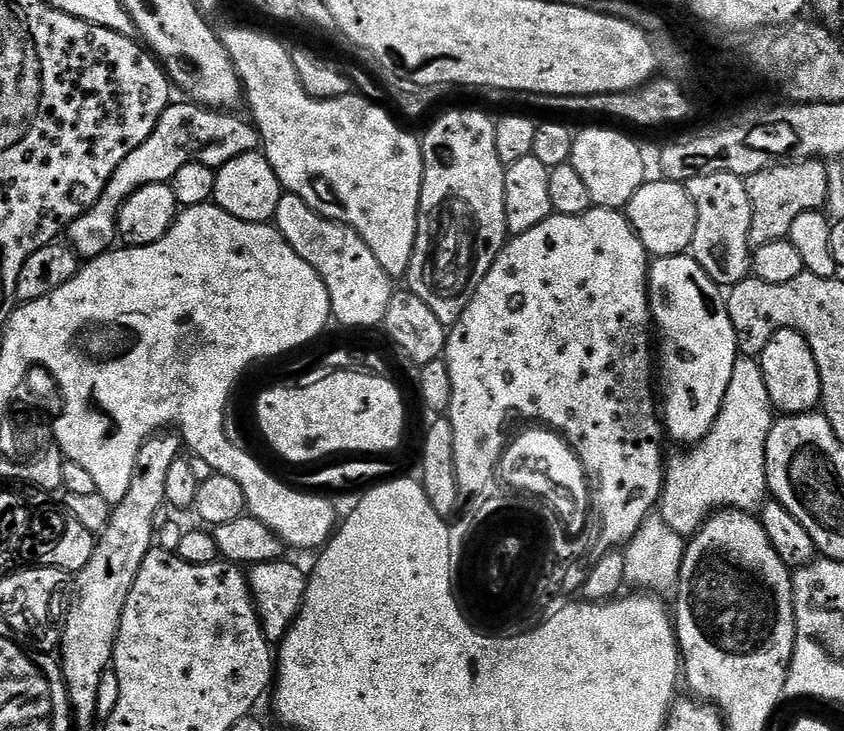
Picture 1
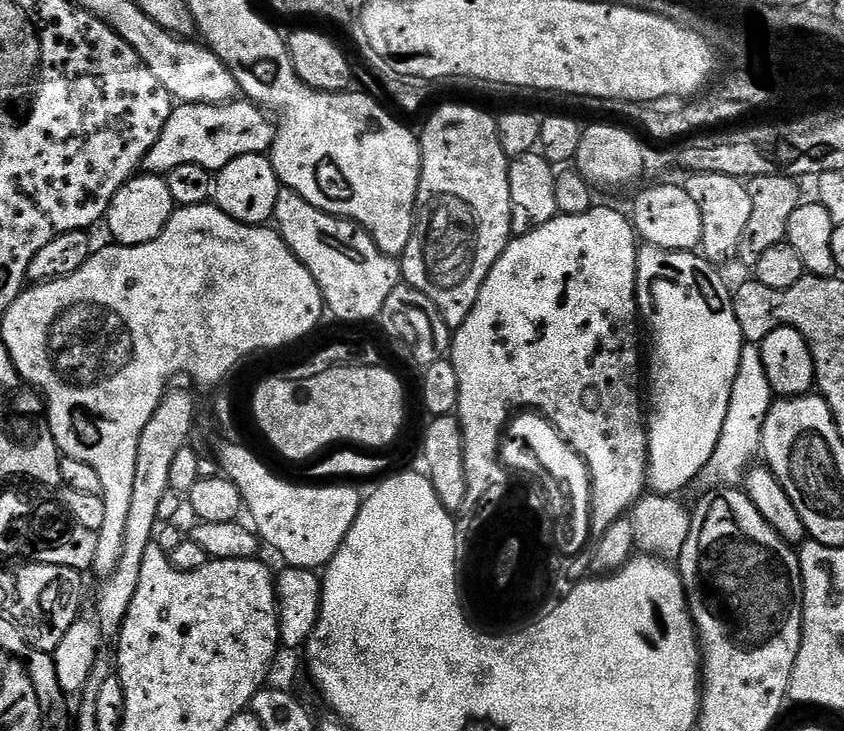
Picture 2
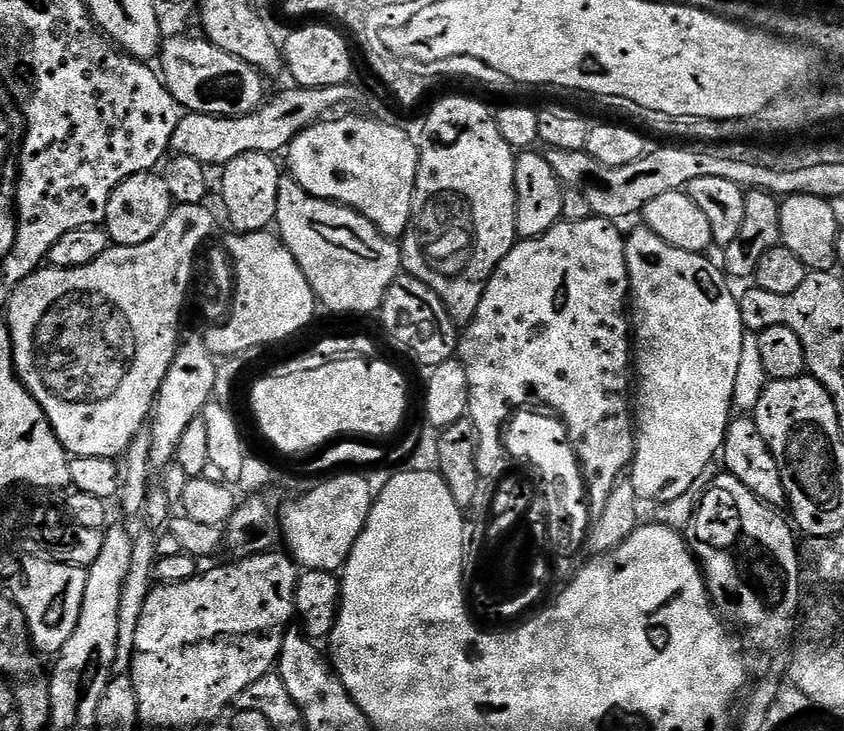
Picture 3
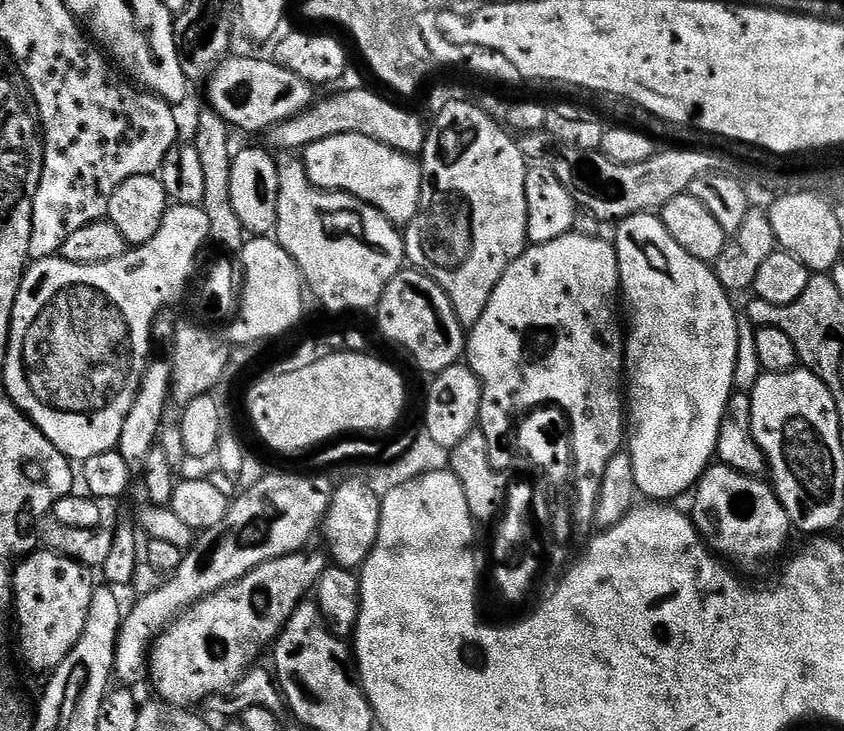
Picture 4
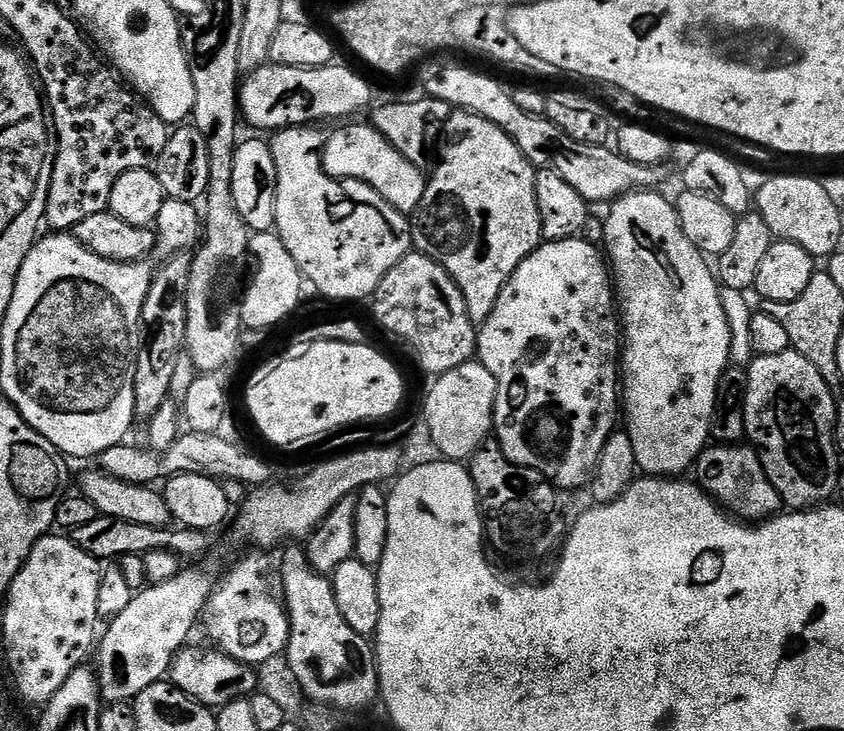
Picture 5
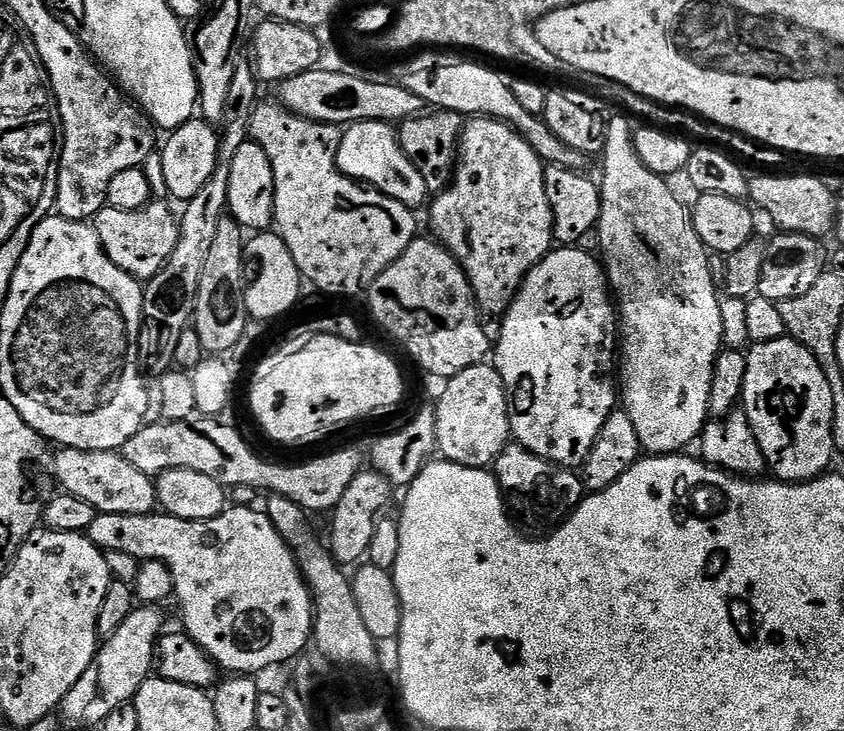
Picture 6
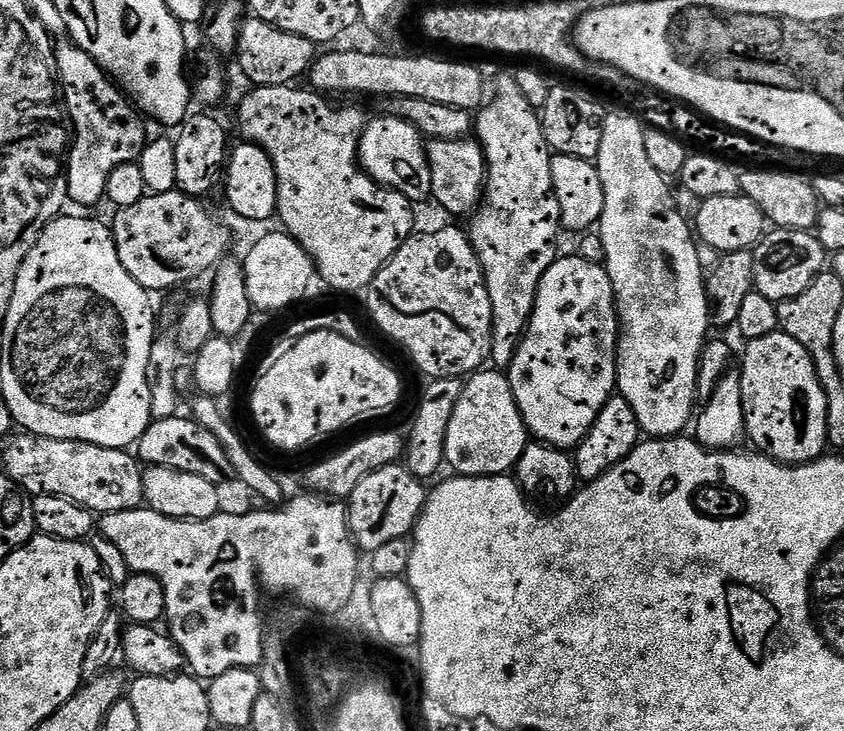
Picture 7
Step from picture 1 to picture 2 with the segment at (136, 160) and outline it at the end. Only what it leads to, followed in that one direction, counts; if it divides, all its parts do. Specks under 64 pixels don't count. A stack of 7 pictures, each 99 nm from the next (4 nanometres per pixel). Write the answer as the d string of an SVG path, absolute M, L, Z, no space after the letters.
M237 98L231 104L177 103L158 142L150 154L146 154L142 168L148 174L166 174L174 170L174 166L193 164L215 174L234 158L267 153L275 137L276 125L266 115L265 109L247 98Z

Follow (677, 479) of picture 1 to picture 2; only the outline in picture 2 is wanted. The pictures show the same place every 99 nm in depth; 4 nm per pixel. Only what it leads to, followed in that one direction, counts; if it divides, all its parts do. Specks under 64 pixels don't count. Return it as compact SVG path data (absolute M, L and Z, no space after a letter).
M745 343L744 349L742 350L742 358L740 359L740 365L738 366L738 374L734 378L734 390L730 394L730 410L726 410L726 422L723 424L723 434L719 436L718 446L715 447L714 454L711 455L710 462L707 463L700 471L698 477L699 484L701 483L703 489L715 490L717 488L728 488L728 487L739 487L744 480L747 479L750 467L755 463L755 456L759 455L761 451L761 434L764 429L764 423L766 422L766 414L771 410L774 403L774 393L772 387L770 386L770 378L766 378L766 366L762 366L762 354L760 353L759 344Z

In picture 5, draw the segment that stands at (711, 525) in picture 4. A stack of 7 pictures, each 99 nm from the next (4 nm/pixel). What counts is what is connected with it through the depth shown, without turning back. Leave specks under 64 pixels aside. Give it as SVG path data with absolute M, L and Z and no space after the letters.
M720 442L717 445L717 448L705 447L696 459L694 472L700 475L700 487L731 515L745 522L763 522L777 515L781 511L782 501L766 474L759 451L744 442Z

